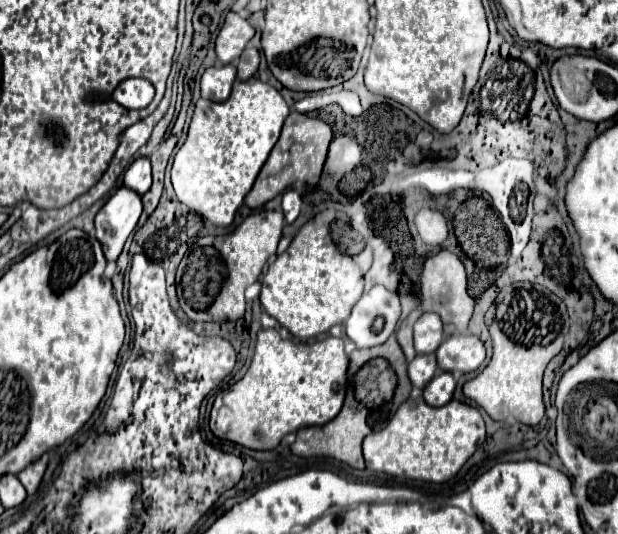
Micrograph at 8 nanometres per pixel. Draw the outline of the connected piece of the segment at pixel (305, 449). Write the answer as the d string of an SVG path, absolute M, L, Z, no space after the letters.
M346 398L340 414L334 420L330 420L328 424L316 426L316 428L300 428L296 442L290 446L290 450L296 456L304 456L304 458L308 458L308 456L330 456L330 458L336 458L340 462L346 462L352 468L364 470L364 458L362 458L360 446L362 446L364 436L368 436L372 432L372 428L368 426L368 414L370 412L364 406L356 404L354 398Z

